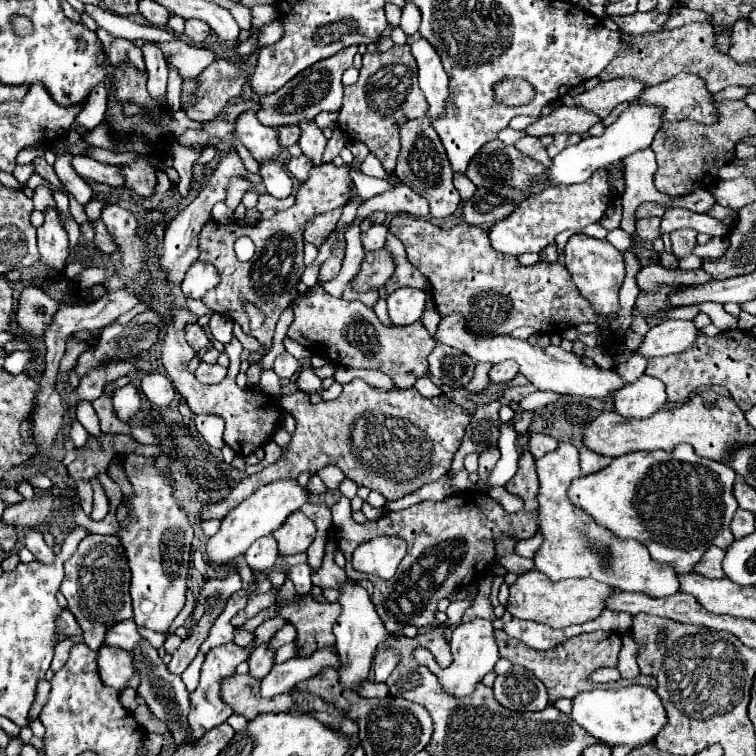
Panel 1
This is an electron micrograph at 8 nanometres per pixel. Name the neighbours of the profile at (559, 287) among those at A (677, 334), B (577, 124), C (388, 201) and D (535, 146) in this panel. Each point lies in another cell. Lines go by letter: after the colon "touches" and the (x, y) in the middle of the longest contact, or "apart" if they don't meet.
A: apart
B: apart
C: touches (408, 214)
D: apart

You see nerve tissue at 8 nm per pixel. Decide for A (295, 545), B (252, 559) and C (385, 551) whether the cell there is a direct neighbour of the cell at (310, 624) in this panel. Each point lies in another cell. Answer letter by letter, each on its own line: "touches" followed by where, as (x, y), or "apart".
A: apart
B: apart
C: apart

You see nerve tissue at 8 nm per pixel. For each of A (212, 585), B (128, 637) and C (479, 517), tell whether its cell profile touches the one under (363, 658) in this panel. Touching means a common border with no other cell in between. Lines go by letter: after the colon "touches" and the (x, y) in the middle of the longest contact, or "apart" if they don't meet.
A: apart
B: apart
C: touches (379, 616)

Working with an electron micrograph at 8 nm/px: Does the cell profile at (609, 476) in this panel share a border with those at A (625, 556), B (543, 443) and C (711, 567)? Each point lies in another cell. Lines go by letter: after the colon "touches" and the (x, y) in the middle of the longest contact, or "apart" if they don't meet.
A: touches (613, 532)
B: apart
C: touches (704, 552)

